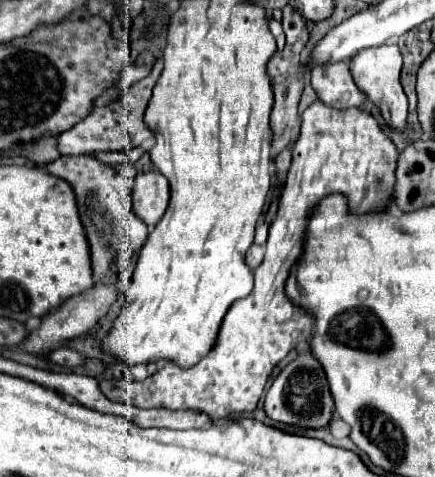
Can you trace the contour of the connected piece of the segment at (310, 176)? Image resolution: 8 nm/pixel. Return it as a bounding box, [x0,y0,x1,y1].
[101,99,397,419]

